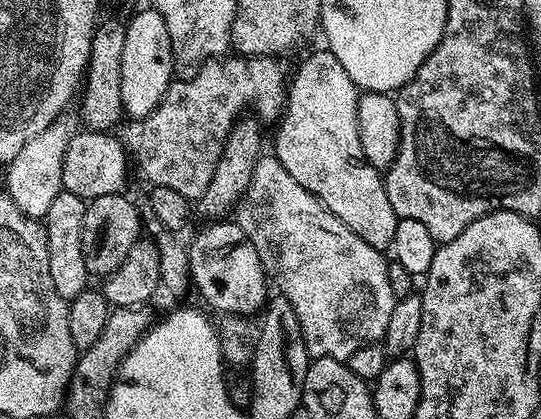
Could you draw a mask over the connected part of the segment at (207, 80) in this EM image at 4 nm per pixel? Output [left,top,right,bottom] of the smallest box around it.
[138,55,288,199]

